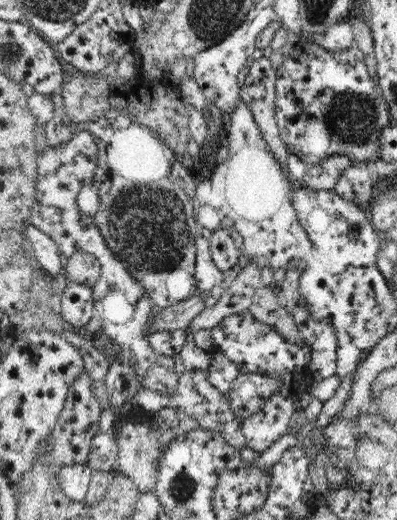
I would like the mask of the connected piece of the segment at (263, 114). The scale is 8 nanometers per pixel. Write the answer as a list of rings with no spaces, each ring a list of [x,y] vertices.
[[[261,57],[258,60],[251,60],[246,67],[245,75],[253,81],[256,91],[249,96],[248,106],[255,117],[260,134],[269,146],[270,151],[279,161],[280,166],[285,173],[287,167],[287,145],[281,139],[279,126],[275,118],[275,89],[276,77],[275,70],[271,67],[271,62],[267,57]]]

